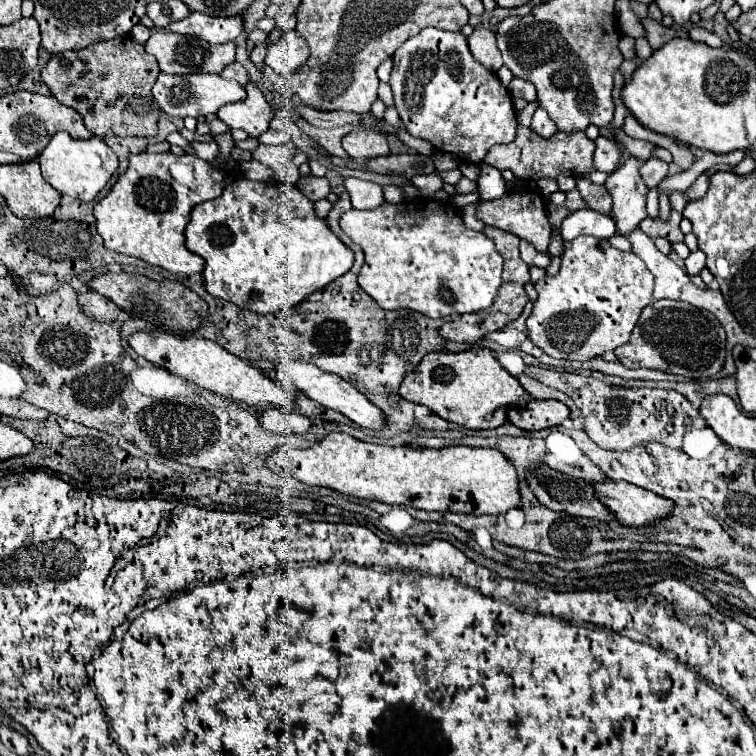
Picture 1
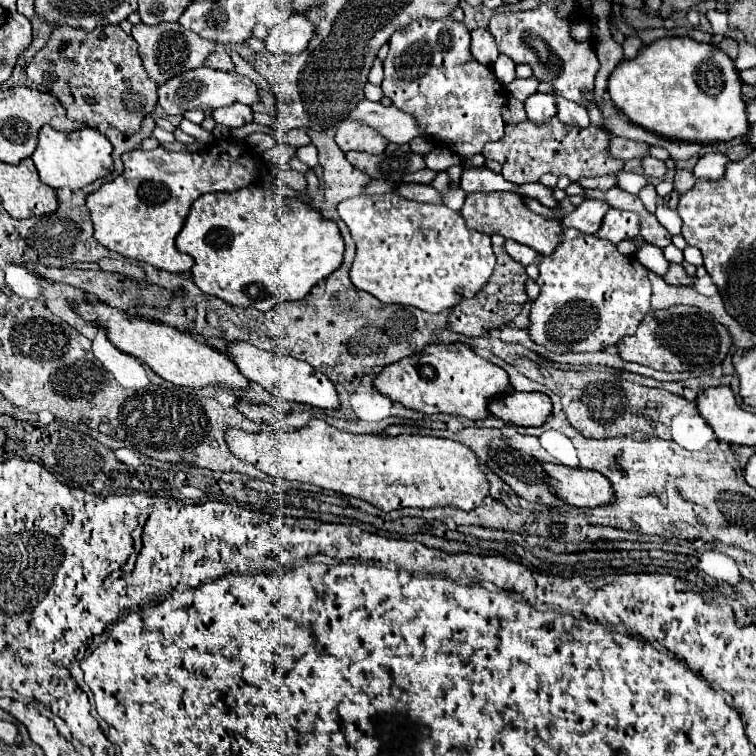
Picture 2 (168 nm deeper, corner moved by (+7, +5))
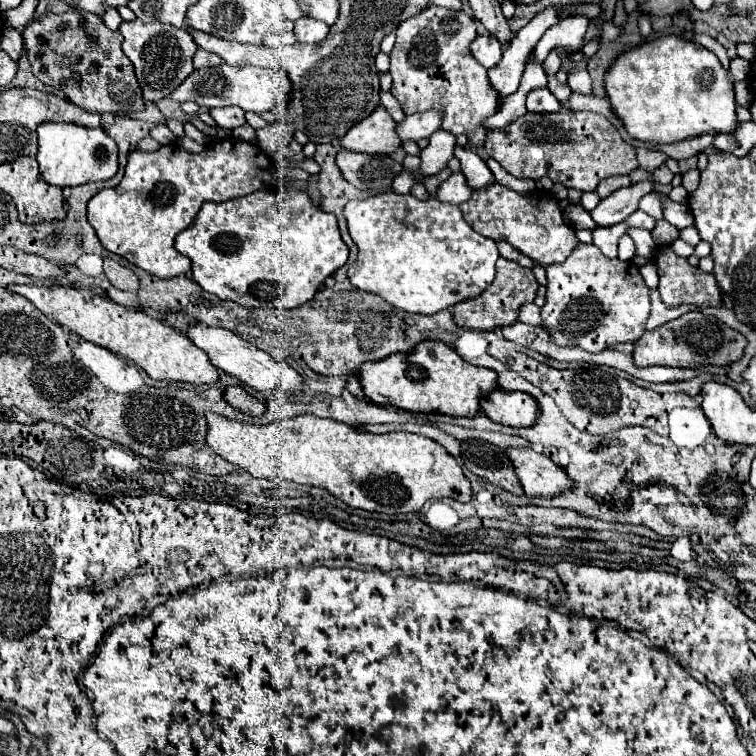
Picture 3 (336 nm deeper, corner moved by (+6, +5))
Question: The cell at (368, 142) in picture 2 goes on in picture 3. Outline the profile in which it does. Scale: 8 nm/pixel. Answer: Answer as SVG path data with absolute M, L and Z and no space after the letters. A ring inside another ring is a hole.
M379 106L341 138L341 146L365 154L391 154L401 146L401 138L395 132L395 122L389 112Z

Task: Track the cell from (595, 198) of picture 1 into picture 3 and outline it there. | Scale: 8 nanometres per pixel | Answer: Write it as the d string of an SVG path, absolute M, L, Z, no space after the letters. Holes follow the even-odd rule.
M611 176L611 178L601 180L601 184L597 186L597 194L599 194L601 198L607 198L607 196L613 194L615 190L625 188L625 186L629 186L629 184L631 184L631 178L629 178L629 176Z

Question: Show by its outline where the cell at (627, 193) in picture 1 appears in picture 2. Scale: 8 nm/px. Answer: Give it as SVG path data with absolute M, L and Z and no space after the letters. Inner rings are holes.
M610 208L604 216L604 222L598 230L598 238L606 238L610 242L620 242L620 240L630 240L640 232L638 226L638 214L630 210L618 210Z

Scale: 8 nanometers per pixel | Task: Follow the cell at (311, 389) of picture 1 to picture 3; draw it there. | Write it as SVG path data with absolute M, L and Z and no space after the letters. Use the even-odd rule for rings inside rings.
M201 322L197 324L191 324L187 328L187 338L197 346L201 348L203 352L207 352L209 356L209 362L215 364L215 368L239 378L243 384L255 388L255 390L273 390L273 388L283 388L285 392L291 392L291 394L301 394L301 376L285 366L285 364L279 364L279 362L273 362L273 358L269 358L267 352L255 348L253 344L245 342L241 336L233 334L231 330L227 328L211 328L211 326L205 326Z

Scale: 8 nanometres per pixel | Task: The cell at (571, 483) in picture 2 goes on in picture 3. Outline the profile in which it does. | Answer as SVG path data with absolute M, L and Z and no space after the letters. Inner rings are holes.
M507 448L505 452L527 496L557 496L571 488L573 482L565 476L565 470L555 466L545 454L533 448Z

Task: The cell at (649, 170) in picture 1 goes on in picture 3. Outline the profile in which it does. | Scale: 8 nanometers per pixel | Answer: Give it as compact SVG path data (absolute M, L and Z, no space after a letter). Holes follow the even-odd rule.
M663 164L663 166L659 166L655 172L653 172L653 182L655 184L671 184L671 180L673 180L673 172Z

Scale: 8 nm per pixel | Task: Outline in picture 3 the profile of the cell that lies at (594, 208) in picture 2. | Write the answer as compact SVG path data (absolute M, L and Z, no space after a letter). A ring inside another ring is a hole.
M639 182L639 184L631 184L627 188L621 188L617 192L613 192L611 196L603 198L599 202L599 206L591 212L591 216L599 226L619 224L627 216L631 216L637 210L639 200L653 190L655 190L653 182Z

